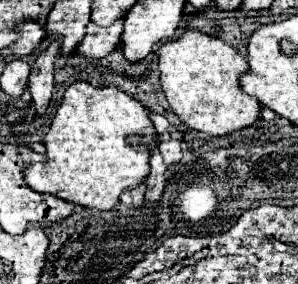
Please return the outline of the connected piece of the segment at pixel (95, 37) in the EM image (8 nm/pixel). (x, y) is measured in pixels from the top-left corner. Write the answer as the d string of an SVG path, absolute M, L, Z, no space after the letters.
M123 18L115 20L109 28L99 28L97 24L87 24L87 34L77 46L77 52L85 58L103 58L107 56L119 42L123 32Z

